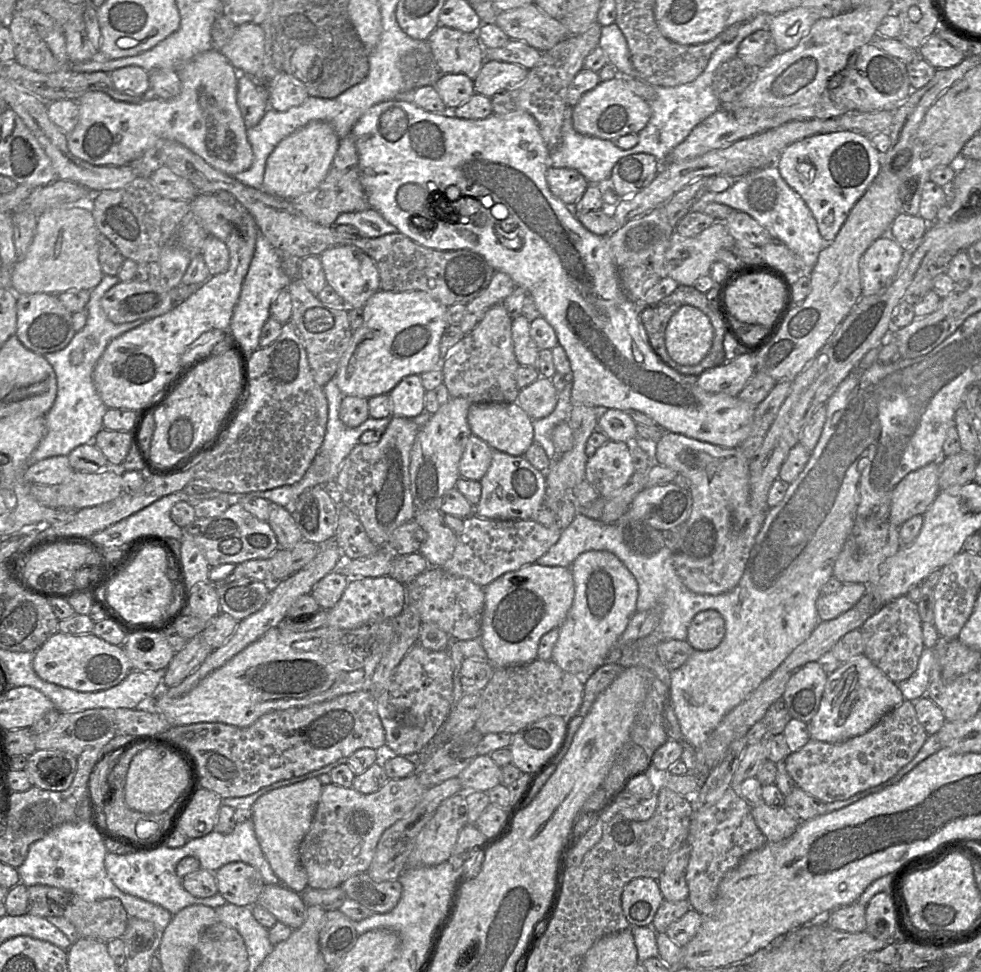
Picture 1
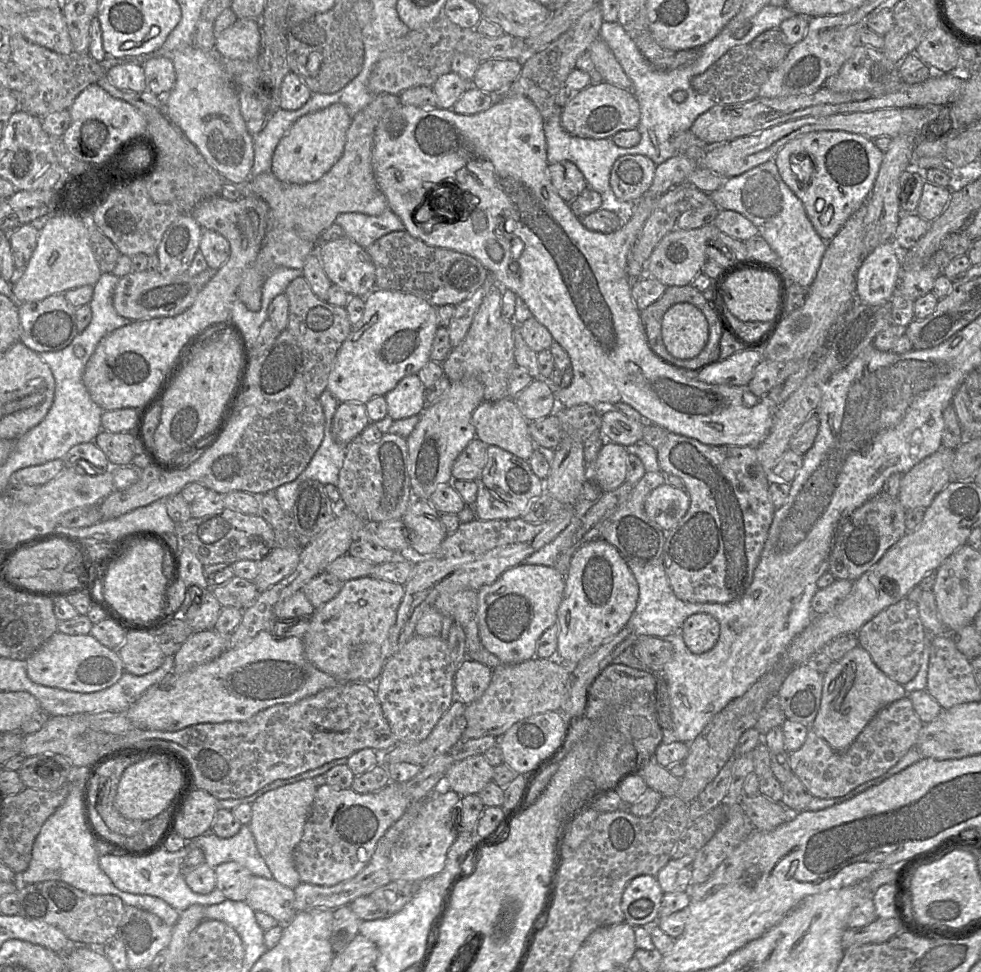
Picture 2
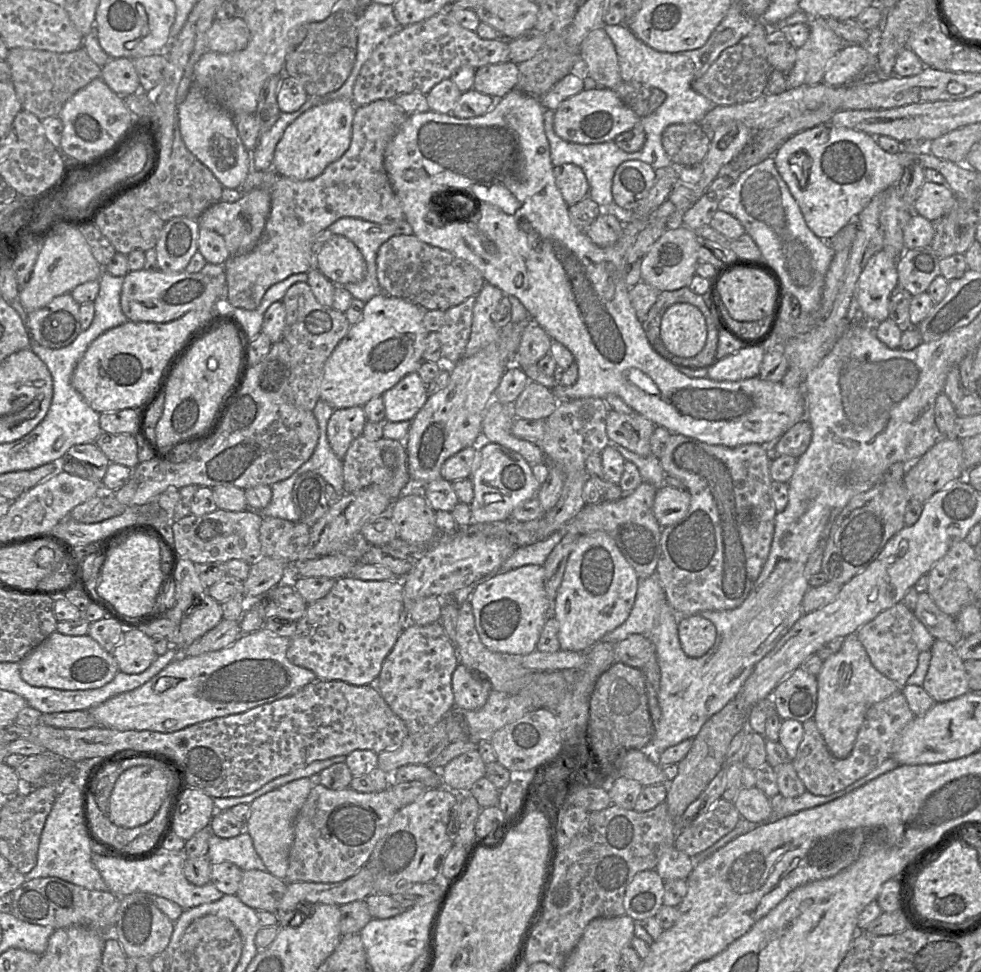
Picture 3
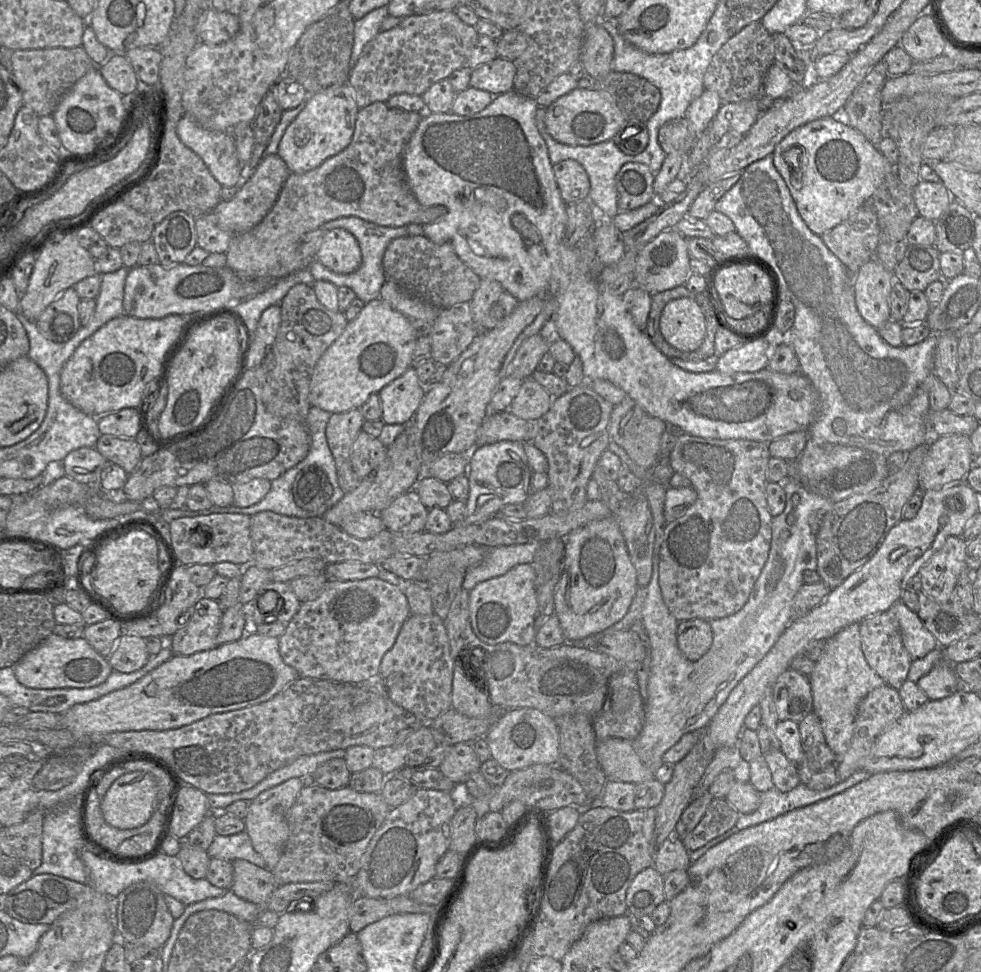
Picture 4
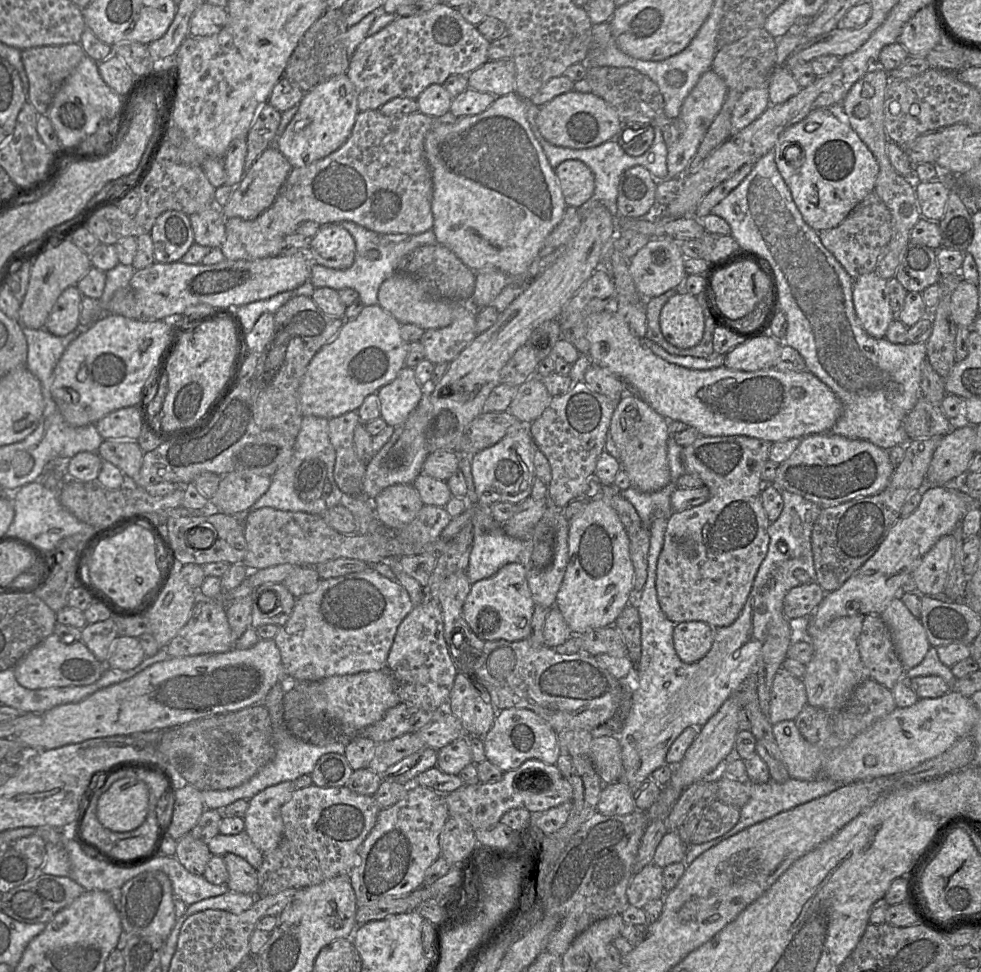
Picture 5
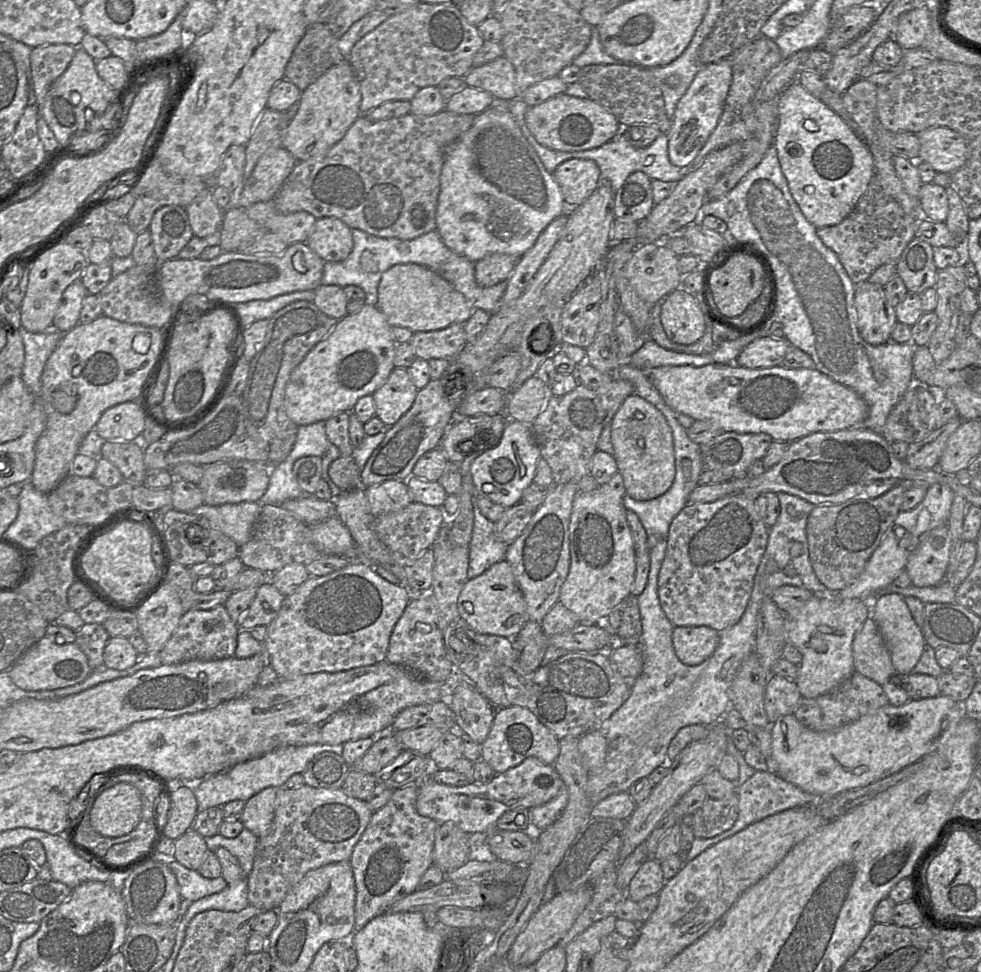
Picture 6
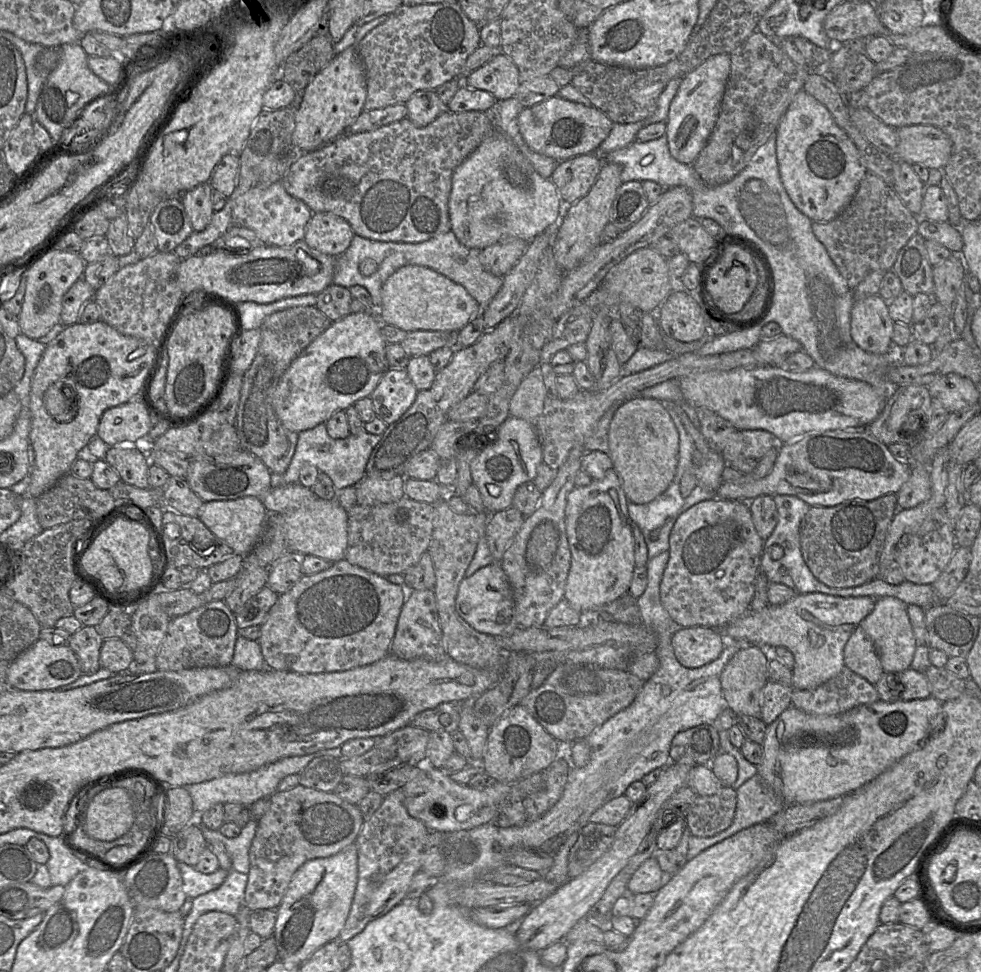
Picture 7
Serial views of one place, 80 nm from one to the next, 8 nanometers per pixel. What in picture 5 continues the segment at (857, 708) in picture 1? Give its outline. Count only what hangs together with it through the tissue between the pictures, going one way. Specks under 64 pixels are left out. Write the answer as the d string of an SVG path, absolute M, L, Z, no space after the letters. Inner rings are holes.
M861 614L836 618L807 638L814 647L814 656L806 664L806 672L802 678L809 705L828 711L840 710L848 702L854 689L866 679L870 679L858 649L864 618Z

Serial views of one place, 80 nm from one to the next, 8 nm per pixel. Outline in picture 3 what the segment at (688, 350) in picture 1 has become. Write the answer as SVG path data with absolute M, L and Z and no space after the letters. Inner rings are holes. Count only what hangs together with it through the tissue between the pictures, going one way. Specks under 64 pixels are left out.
M689 303L671 305L661 319L660 331L666 348L683 358L697 355L707 338L704 315Z

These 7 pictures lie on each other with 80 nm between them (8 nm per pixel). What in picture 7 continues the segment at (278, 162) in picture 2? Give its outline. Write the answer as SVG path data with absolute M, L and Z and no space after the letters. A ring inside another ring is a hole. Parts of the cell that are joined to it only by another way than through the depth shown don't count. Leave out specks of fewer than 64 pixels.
M356 46L336 54L302 93L302 102L296 111L292 146L302 152L316 150L344 134L363 111L367 94L366 78Z

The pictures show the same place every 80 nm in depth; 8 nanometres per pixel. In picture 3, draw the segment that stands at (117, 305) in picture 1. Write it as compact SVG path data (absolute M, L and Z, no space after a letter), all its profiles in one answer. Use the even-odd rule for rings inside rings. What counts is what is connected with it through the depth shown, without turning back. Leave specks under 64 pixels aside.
M142 269L129 271L124 276L120 305L123 313L130 321L163 323L180 318L192 310L213 309L215 302L220 298L227 298L225 271L222 275L209 277L201 272L188 273L186 270L181 272L163 272L161 270L147 271Z

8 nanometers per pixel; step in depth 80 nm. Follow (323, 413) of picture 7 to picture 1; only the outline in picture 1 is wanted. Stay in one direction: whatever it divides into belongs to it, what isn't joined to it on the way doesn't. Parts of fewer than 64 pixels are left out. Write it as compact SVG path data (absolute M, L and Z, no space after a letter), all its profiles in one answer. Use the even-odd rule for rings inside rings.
M378 290L363 307L363 322L352 332L335 374L343 396L370 398L389 392L405 376L441 368L441 336L448 326L447 307L424 291Z

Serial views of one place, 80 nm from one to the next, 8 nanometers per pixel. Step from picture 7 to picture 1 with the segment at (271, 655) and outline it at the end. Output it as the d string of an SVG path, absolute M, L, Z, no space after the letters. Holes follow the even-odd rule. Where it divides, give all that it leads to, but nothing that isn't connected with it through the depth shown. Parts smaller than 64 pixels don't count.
M389 575L351 578L339 601L328 610L326 625L339 629L354 629L365 624L393 619L404 608L404 586Z

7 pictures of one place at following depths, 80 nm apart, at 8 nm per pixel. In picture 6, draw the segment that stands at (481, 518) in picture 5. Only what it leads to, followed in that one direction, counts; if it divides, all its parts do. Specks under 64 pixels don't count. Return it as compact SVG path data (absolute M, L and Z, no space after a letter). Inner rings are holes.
M474 485L473 494L474 522L469 544L468 579L477 577L493 564L504 560L509 545L497 537L494 523L481 513L476 503Z

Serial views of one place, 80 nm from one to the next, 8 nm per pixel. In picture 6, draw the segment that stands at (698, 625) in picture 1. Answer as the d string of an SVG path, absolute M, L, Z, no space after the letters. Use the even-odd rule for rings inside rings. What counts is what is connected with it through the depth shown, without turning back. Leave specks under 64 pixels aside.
M678 626L673 629L672 642L678 659L696 666L714 653L719 644L719 631L708 626Z

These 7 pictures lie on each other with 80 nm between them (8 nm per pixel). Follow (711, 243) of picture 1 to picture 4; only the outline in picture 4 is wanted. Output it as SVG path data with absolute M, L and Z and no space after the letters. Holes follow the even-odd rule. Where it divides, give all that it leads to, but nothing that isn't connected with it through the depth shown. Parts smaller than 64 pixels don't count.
M667 229L639 251L635 267L635 285L650 294L682 286L691 275L687 238L675 229Z

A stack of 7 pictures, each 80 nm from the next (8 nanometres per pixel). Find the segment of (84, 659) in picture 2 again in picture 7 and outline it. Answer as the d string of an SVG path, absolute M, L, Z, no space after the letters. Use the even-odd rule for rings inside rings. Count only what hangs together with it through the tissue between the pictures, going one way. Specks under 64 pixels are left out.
M38 639L10 662L7 682L22 691L57 690L76 681L81 675L78 658L68 645L55 646Z

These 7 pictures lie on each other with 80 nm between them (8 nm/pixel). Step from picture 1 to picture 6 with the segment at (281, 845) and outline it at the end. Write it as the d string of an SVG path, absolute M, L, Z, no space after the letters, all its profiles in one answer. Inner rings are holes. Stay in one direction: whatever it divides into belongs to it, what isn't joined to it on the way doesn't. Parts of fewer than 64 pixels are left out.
M268 787L246 801L241 822L257 838L266 836L271 830L274 804L279 790L277 787Z

